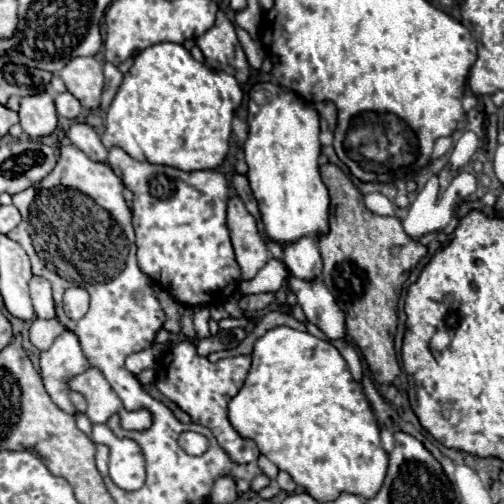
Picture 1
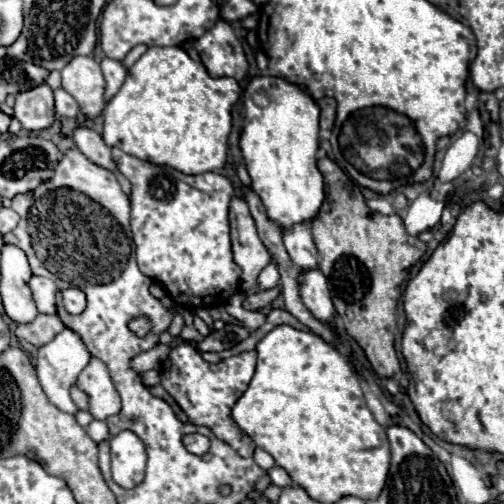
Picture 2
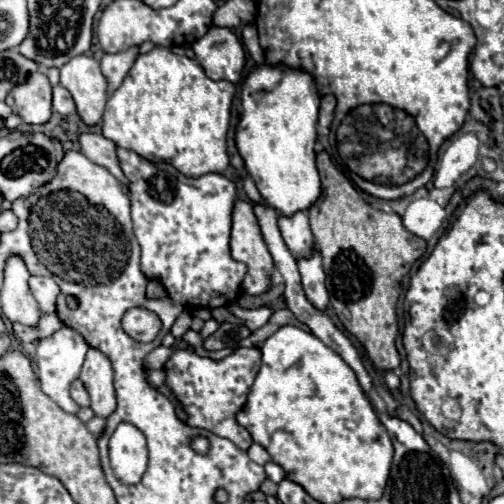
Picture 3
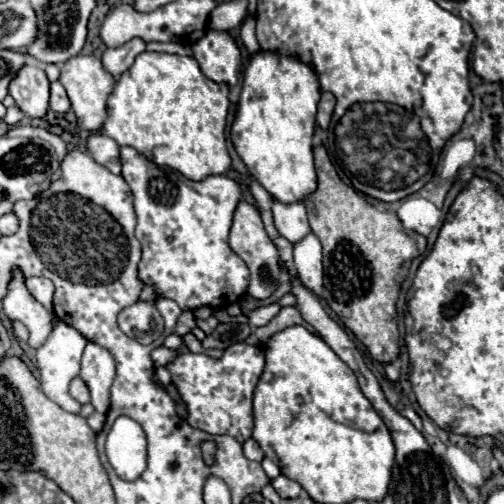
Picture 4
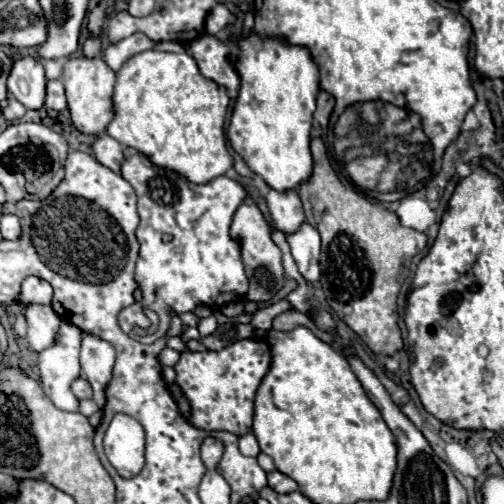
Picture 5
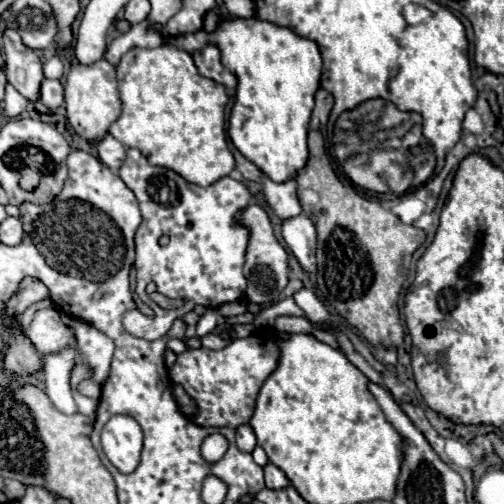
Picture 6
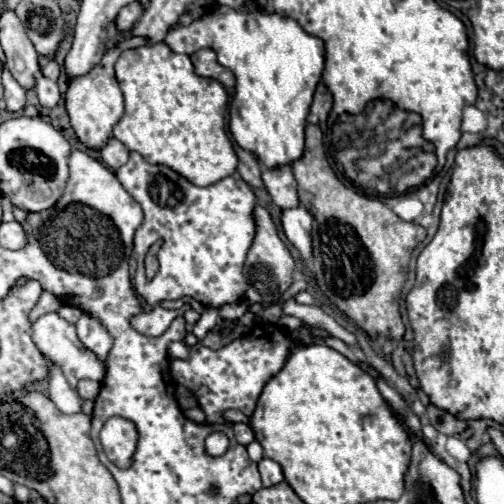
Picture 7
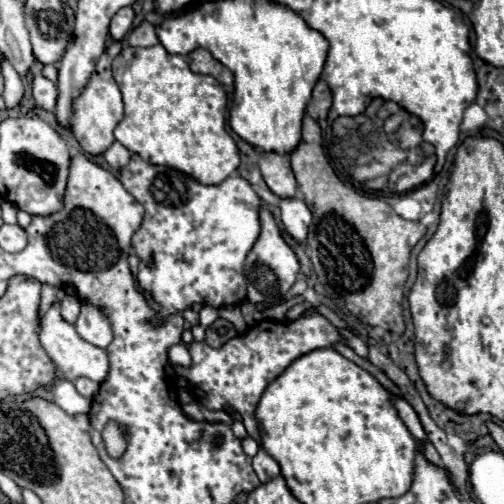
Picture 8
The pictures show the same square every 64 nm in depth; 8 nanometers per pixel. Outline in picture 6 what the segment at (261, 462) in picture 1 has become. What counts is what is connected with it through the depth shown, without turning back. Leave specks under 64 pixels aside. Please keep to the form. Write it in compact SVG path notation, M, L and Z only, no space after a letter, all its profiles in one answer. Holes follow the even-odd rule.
M244 424L236 430L236 444L242 452L248 452L248 454L252 452L252 448L256 448L256 436L248 424Z

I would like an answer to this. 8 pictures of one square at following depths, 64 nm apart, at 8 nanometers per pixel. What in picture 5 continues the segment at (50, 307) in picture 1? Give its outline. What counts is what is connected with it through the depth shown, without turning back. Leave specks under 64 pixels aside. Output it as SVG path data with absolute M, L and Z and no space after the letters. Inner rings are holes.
M28 276L22 282L20 298L24 302L36 302L36 304L50 304L52 302L52 286L46 280L40 280L36 276Z

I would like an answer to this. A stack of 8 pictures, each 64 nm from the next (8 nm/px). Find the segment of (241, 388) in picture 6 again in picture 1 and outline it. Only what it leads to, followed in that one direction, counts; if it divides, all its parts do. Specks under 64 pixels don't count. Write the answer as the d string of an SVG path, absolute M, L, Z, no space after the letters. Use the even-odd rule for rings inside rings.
M184 340L168 350L168 354L162 360L162 366L166 366L166 368L162 368L156 378L158 390L166 398L170 398L174 404L178 404L192 418L192 422L210 428L214 438L218 440L220 448L224 448L224 452L228 452L228 456L234 464L256 462L260 456L258 446L252 440L242 438L232 428L232 424L228 422L228 416L226 416L228 400L242 388L250 362L252 362L250 356L234 356L234 358L222 358L218 362L210 362L208 358L202 358L196 354L194 342Z

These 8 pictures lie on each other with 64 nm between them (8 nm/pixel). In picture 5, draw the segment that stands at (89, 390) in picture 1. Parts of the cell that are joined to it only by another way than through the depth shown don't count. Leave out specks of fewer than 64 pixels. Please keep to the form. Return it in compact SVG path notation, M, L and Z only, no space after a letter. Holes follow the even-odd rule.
M82 334L80 366L82 366L82 376L90 382L92 390L94 390L92 400L102 410L104 400L106 400L106 388L112 380L112 368L114 368L112 344L100 340L98 336Z

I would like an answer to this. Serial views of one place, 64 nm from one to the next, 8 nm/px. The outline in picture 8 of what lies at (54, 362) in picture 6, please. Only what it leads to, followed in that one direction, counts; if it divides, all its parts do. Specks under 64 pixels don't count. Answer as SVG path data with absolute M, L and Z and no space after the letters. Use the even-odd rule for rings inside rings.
M56 378L52 382L52 392L54 392L54 404L58 404L66 414L86 412L86 406L90 406L90 402L76 392L76 386L64 378Z

